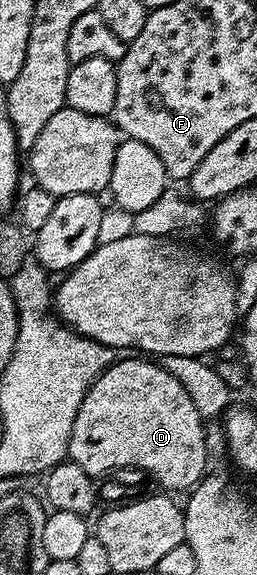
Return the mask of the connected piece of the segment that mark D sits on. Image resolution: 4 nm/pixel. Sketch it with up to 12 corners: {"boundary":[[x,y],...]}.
{"boundary":[[113,361],[86,392],[68,458],[137,466],[191,491],[210,457],[182,384]]}

